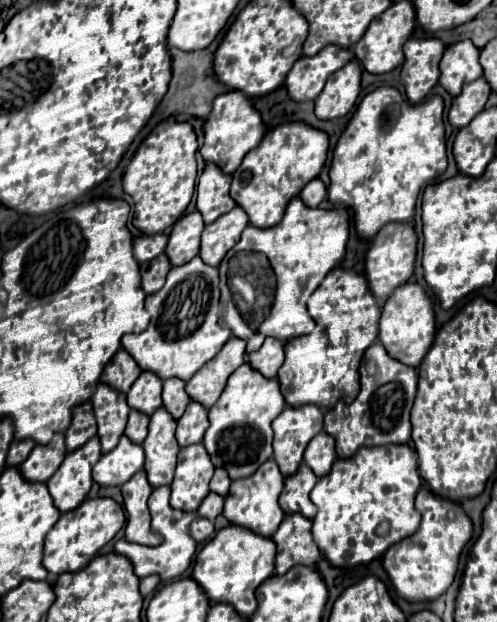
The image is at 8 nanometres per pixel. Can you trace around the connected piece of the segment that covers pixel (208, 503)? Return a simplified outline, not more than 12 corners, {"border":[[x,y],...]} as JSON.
{"border":[[210,495],[198,507],[198,515],[214,521],[222,513],[224,497]]}

